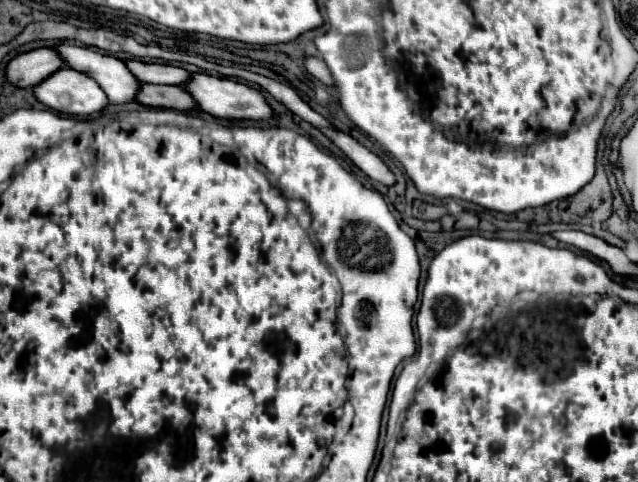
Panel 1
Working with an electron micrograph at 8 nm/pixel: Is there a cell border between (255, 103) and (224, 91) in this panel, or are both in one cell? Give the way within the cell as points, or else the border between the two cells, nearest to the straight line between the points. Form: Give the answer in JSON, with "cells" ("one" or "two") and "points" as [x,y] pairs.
{"cells":"one","points":[[238,96]]}

